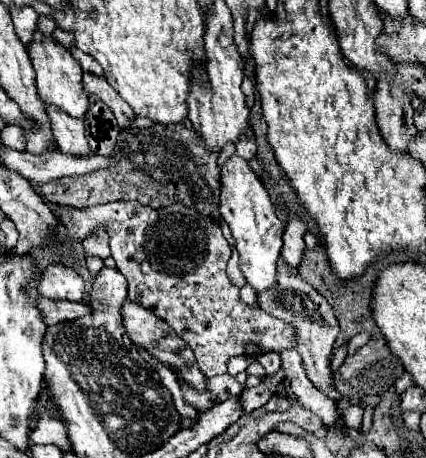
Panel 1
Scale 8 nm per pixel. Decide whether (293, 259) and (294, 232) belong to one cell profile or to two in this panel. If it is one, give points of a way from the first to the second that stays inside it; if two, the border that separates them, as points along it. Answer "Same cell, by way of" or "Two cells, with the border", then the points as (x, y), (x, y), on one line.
Same cell, by way of (294, 246)

